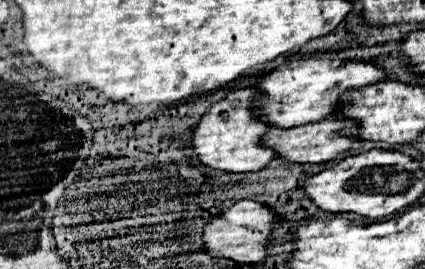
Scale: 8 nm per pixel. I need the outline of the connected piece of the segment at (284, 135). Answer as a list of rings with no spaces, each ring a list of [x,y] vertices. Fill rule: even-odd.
[[[326,118],[326,120],[320,120],[320,122],[306,124],[306,126],[294,126],[294,128],[268,128],[266,134],[262,136],[260,144],[266,146],[266,148],[270,148],[270,150],[274,150],[278,158],[288,160],[288,162],[296,162],[296,164],[322,164],[322,162],[330,162],[330,160],[334,160],[338,154],[344,154],[346,150],[350,150],[350,146],[358,140],[358,138],[356,138],[358,130],[360,130],[360,126],[356,126],[356,122]]]

